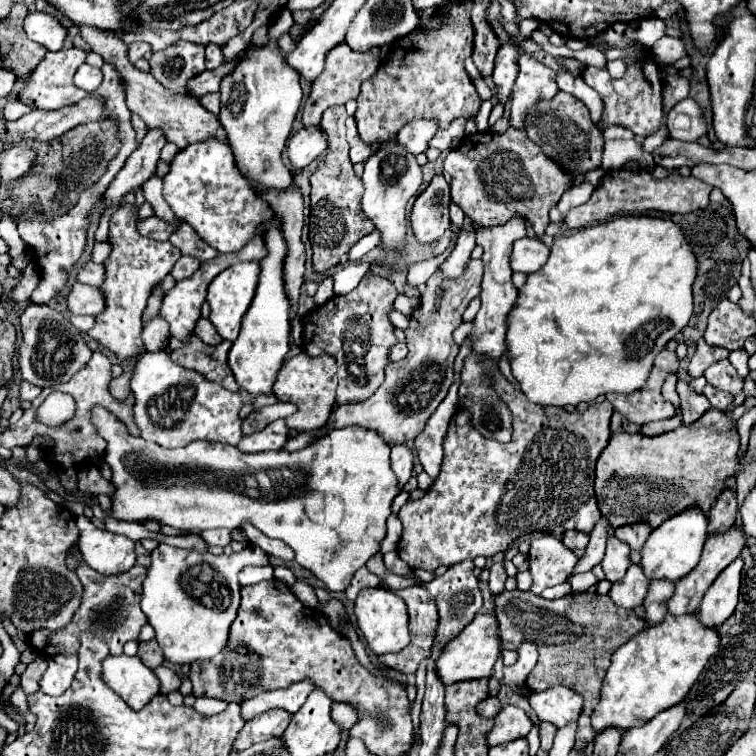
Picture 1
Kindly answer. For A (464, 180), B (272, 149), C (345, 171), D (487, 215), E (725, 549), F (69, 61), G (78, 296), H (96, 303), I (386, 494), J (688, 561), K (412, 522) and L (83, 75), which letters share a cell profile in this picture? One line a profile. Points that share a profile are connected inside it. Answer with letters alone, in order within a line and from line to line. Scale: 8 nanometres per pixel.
A D
B
C
E
F
G H
I
J
K
L

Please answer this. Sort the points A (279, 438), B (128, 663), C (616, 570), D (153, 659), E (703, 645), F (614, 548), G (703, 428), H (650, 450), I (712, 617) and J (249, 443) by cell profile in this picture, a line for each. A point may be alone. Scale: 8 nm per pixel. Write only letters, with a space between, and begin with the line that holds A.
A J
B
C F
D
E
G H
I

